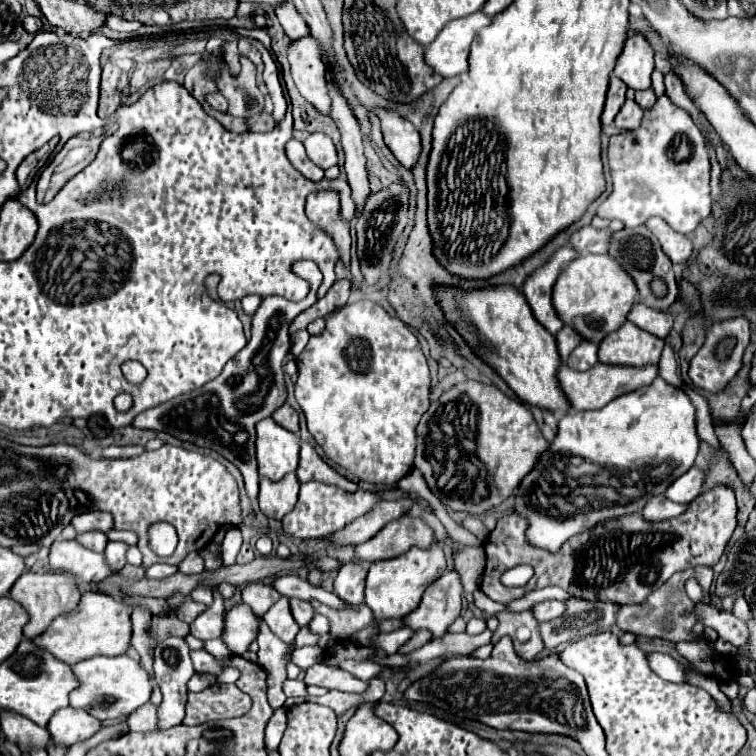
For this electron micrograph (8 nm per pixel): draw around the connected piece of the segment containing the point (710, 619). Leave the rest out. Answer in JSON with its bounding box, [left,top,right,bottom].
[699,604,749,648]

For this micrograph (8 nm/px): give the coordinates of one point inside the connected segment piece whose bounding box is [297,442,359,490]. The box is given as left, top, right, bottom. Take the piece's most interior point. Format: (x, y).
(311, 467)

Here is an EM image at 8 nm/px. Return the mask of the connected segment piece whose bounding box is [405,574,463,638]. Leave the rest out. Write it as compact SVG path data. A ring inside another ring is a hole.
M441 574L427 590L417 610L409 614L405 624L413 630L427 628L433 638L443 638L447 626L461 612L461 580L457 574Z

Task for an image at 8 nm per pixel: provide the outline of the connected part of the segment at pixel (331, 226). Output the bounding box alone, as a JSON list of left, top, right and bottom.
[307,192,349,262]

